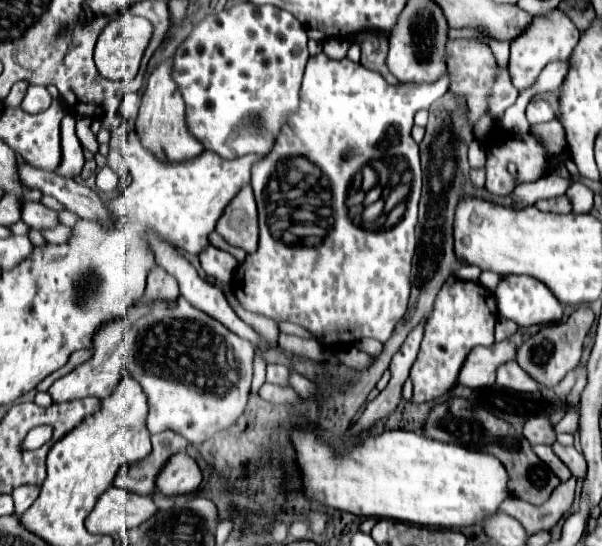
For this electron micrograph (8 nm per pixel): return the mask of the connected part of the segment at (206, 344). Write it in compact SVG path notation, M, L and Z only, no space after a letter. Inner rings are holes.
M178 296L174 302L144 302L138 298L126 318L108 320L96 330L90 362L86 360L64 378L58 378L48 392L54 402L86 396L108 398L122 380L122 372L130 370L148 398L148 432L172 430L198 446L236 424L244 414L252 382L252 360L254 346L250 342L226 330L186 298ZM132 334L138 334L138 350L130 346Z

